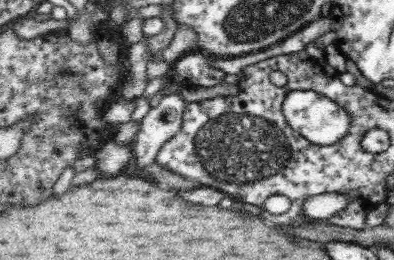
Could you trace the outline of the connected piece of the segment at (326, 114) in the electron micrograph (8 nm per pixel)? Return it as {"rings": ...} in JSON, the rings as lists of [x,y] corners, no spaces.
{"rings":[[[292,91],[283,102],[283,113],[288,126],[302,135],[308,142],[318,146],[332,146],[346,138],[352,126],[352,113],[327,96],[314,91]]]}

